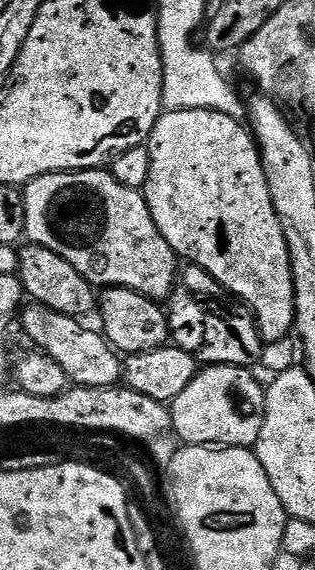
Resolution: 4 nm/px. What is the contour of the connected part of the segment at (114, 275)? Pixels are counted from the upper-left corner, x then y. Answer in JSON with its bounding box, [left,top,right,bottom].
[25,169,180,301]

